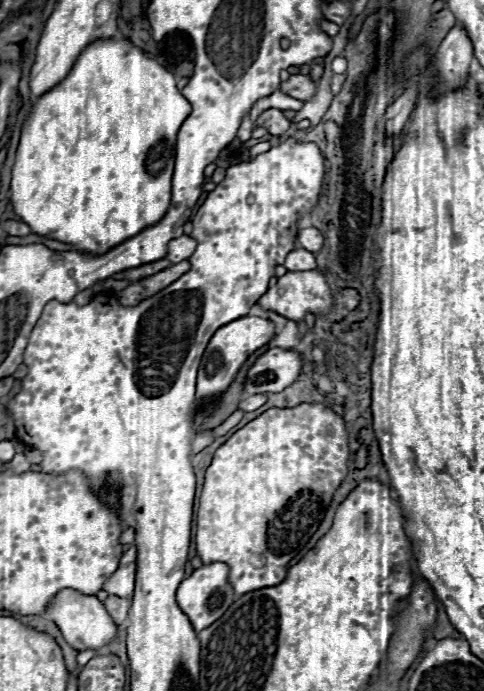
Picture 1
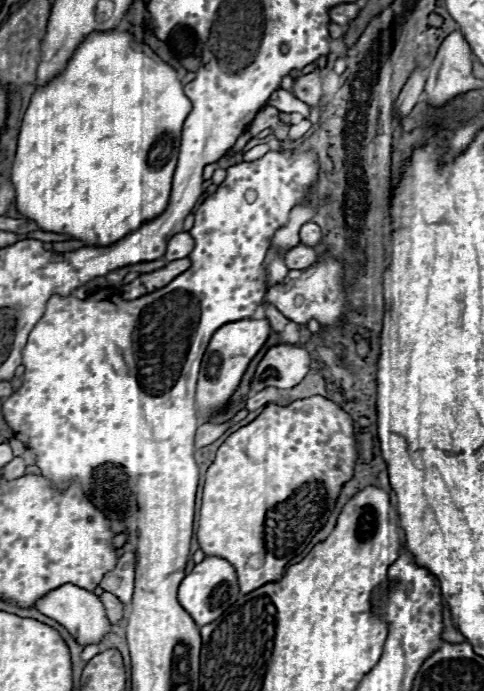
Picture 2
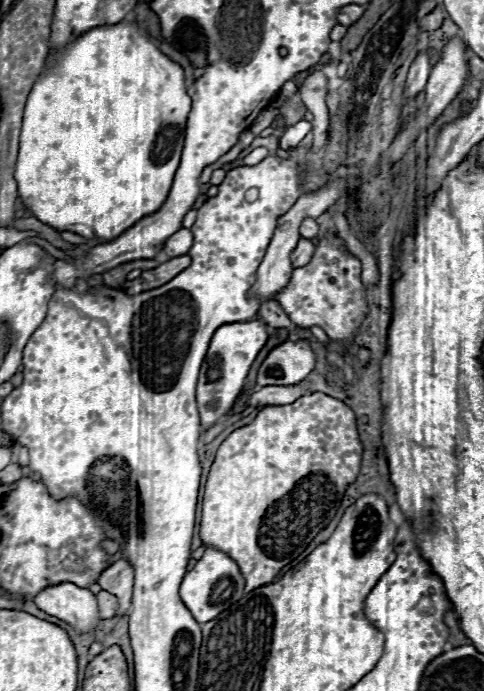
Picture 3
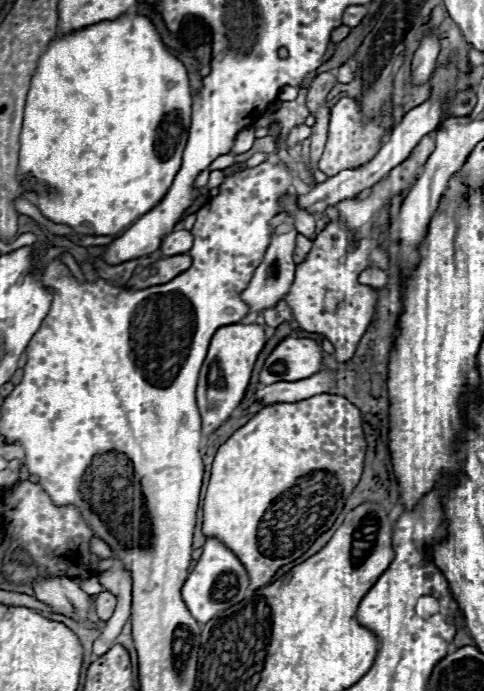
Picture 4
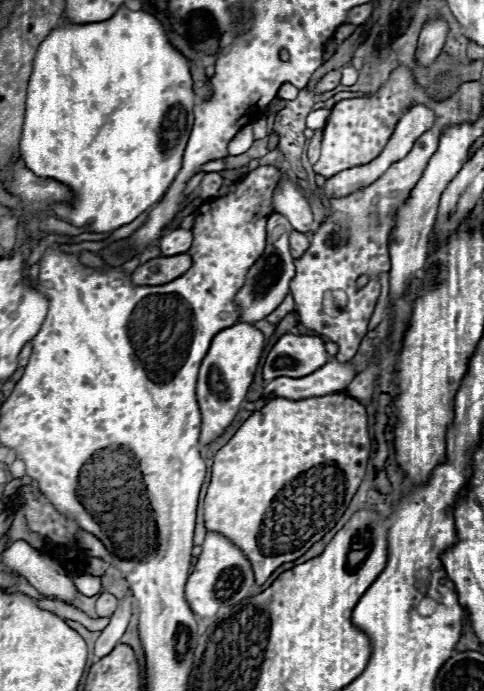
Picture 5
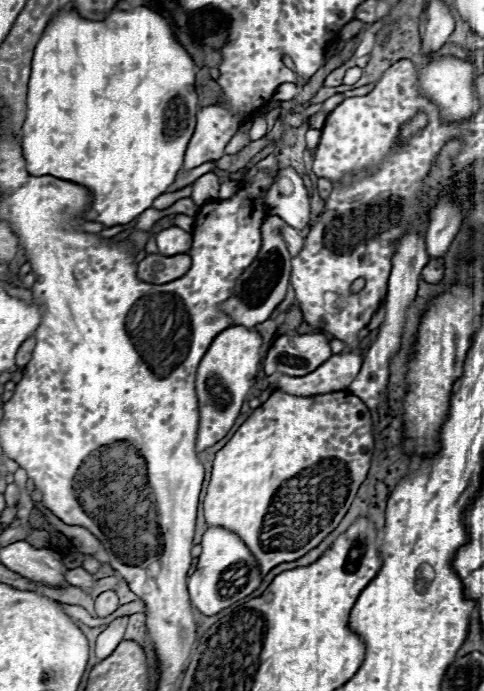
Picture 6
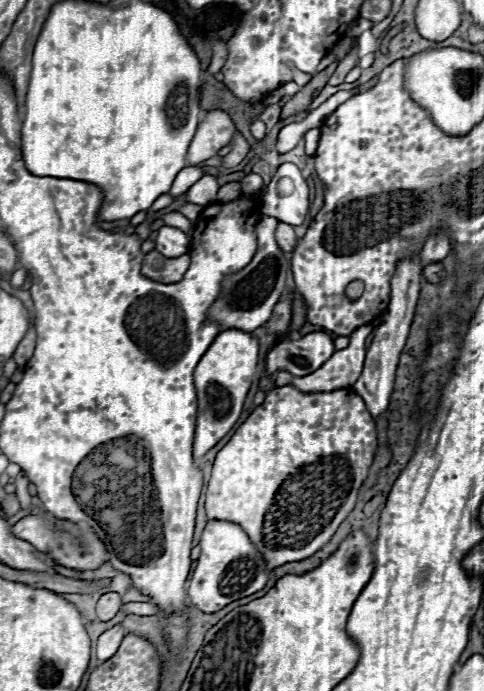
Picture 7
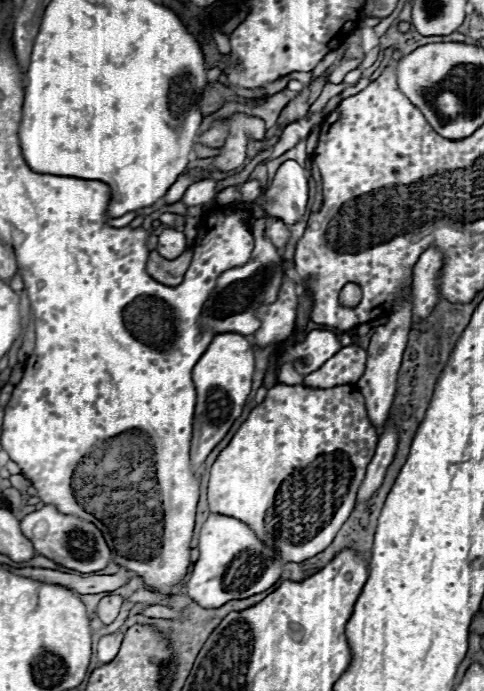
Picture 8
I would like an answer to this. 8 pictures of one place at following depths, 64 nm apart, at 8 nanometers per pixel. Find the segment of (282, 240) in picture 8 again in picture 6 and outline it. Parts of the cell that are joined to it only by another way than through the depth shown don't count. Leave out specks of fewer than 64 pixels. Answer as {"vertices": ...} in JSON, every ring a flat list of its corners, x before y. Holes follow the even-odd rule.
{"vertices":[[286,226,286,228,282,230,282,236,284,236,284,240,286,240,286,246,288,246,290,254,292,254,292,256,298,256,300,250,304,248,304,238,302,238,294,228,290,228,290,226]]}

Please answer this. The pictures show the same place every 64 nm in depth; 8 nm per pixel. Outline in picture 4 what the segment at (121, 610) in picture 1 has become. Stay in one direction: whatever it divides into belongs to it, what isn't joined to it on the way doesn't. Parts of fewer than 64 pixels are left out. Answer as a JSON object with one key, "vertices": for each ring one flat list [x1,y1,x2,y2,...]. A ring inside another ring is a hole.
{"vertices":[[100,592,96,594,96,614,100,620,108,620,114,612,116,606,116,596,110,592]]}

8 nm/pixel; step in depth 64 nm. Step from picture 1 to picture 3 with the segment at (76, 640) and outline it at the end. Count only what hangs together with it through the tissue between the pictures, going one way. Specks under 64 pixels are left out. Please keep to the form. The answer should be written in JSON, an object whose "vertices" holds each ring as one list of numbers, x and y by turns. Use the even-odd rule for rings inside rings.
{"vertices":[[62,582,56,586,44,588,34,598,34,602,46,614,68,622,78,634,96,632,102,620,98,612,96,594,72,582]]}

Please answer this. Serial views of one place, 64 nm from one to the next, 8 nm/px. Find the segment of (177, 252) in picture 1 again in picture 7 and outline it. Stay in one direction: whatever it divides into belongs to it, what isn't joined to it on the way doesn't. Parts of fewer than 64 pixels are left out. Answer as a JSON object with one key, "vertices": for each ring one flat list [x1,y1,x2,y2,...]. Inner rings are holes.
{"vertices":[[164,226,158,230,158,238,156,238,156,250,160,254,164,254,166,258,176,258,188,252,190,246,190,238,172,226]]}

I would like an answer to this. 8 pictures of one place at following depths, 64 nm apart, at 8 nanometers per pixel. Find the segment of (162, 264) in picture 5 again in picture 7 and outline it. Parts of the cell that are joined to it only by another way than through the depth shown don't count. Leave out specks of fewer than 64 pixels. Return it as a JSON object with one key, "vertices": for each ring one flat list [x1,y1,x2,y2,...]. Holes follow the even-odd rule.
{"vertices":[[152,250,144,256,142,262,142,276,160,282,160,284,172,284,182,280,184,272,190,266,190,256,182,254,178,258,166,258,160,252]]}

